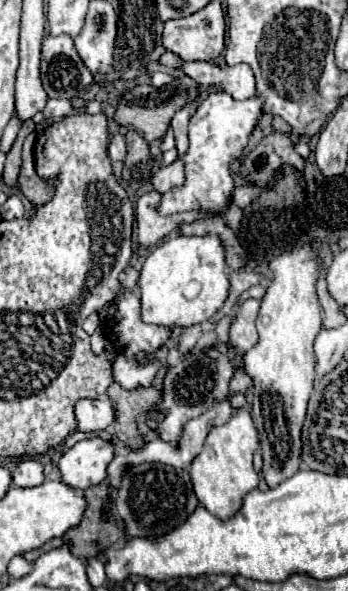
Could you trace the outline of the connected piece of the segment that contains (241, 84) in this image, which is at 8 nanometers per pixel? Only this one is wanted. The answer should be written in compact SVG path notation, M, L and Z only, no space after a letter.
M184 62L182 72L198 84L204 86L216 86L236 100L244 100L254 96L254 74L248 64L236 64L232 66L220 66L216 62Z

